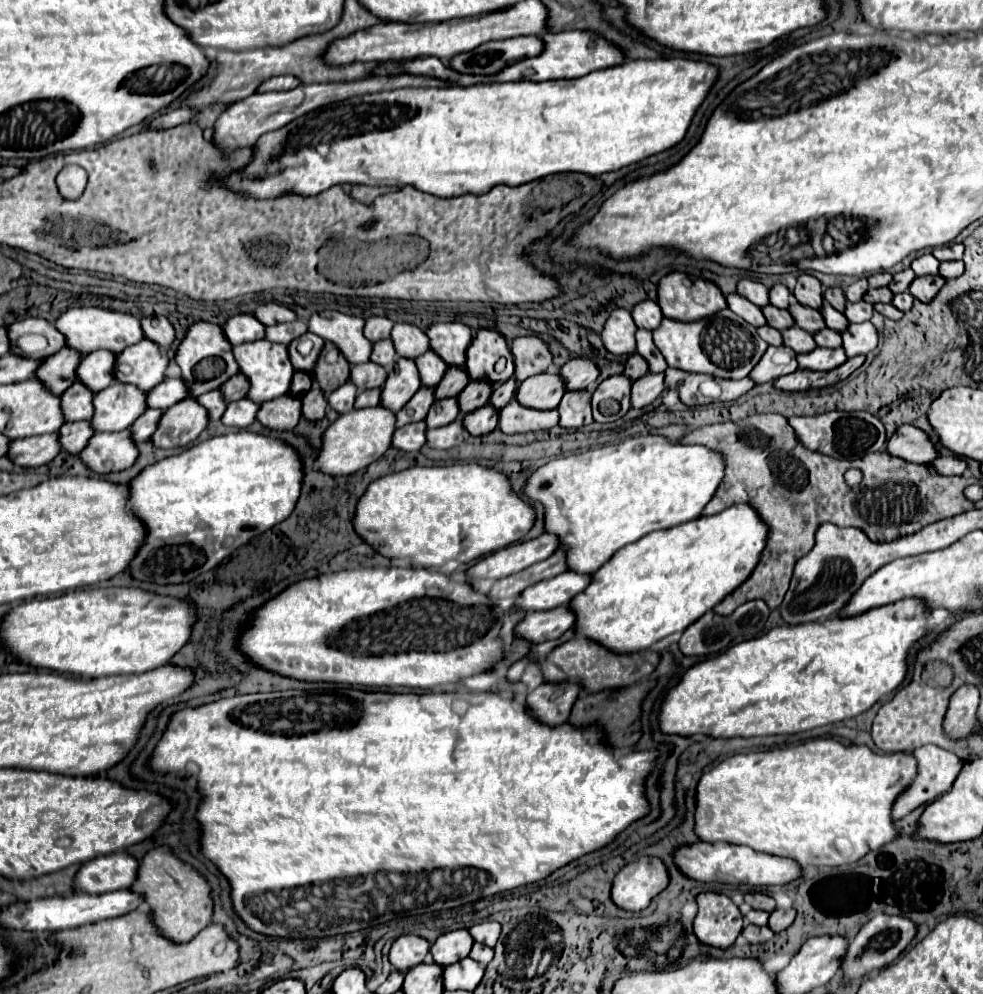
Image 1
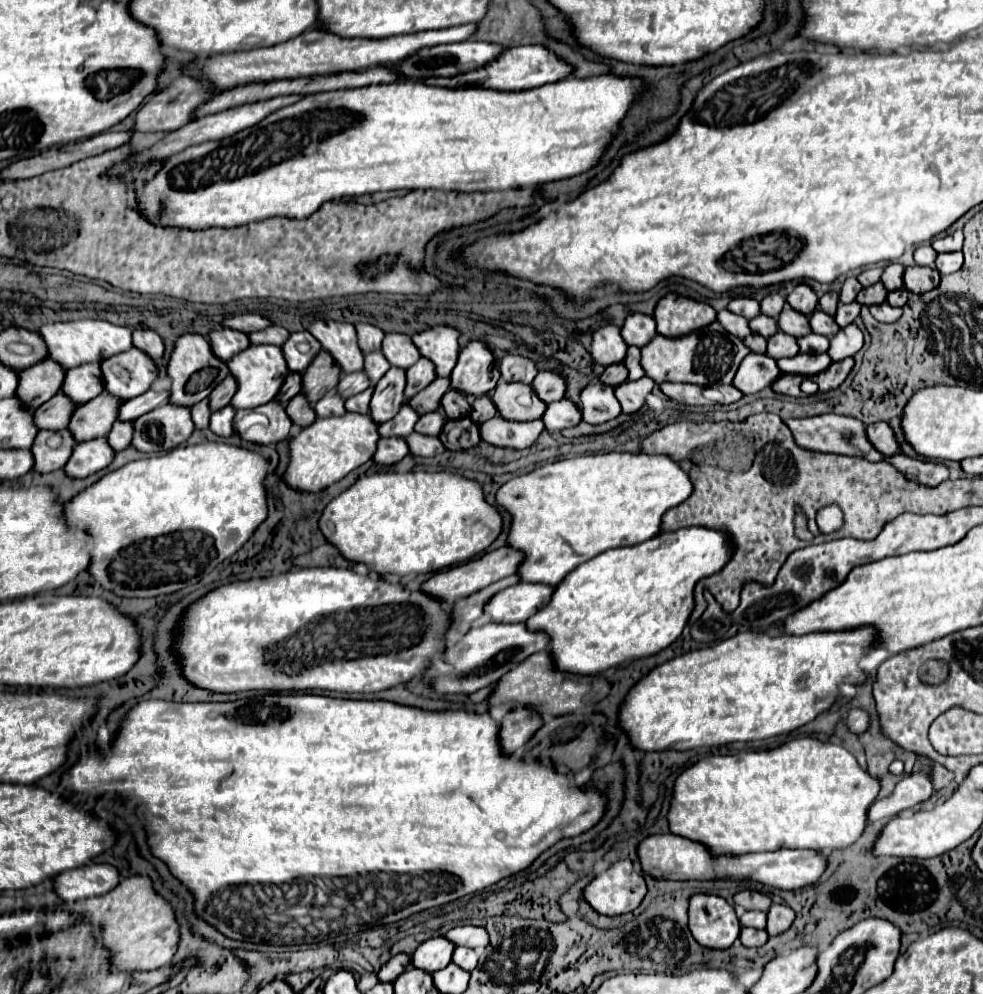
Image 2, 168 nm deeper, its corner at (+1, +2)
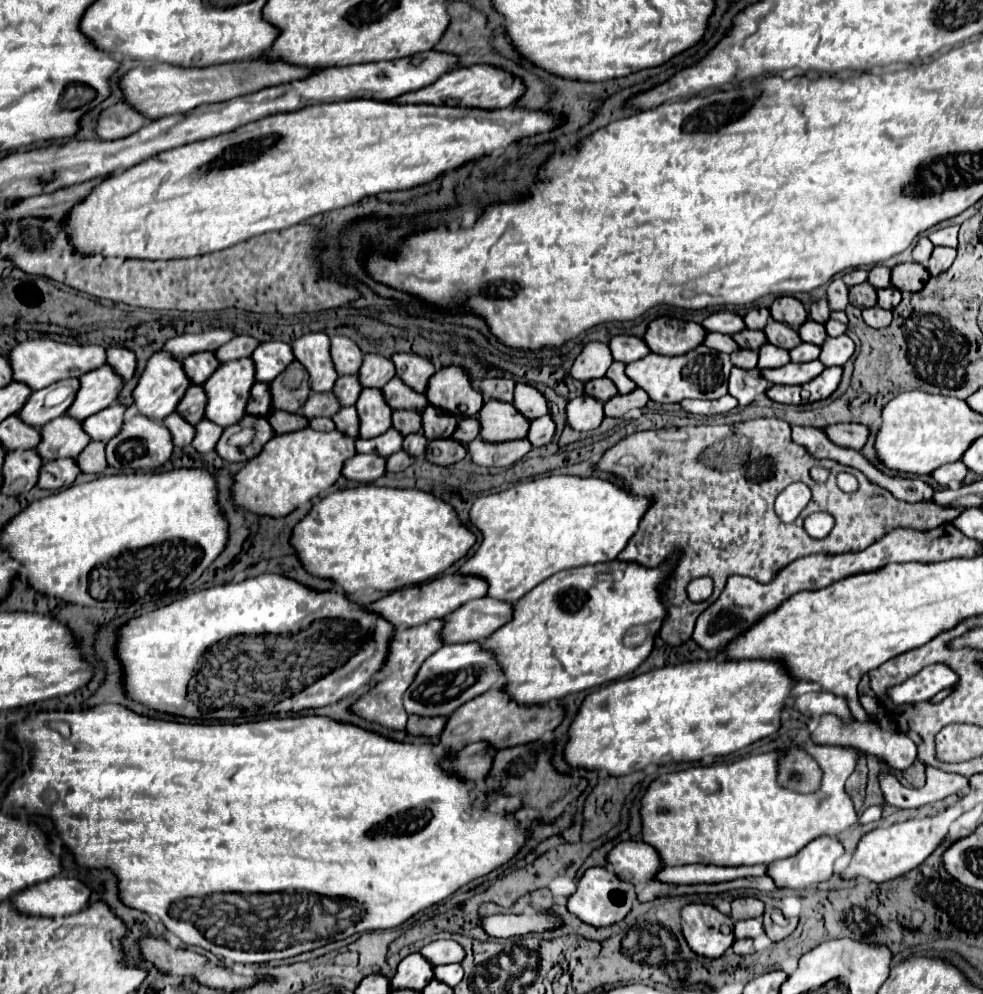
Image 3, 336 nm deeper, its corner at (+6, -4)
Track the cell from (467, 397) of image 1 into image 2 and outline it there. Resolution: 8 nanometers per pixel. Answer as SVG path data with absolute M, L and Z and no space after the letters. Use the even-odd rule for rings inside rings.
M449 390L443 400L441 400L441 408L445 412L445 416L449 420L453 418L463 418L463 416L469 416L469 410L471 410L471 404L467 400L467 394L461 394L459 390Z

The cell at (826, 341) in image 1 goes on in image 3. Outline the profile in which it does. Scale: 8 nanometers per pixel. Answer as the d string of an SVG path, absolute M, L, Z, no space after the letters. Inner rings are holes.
M800 344L790 350L792 362L812 362L820 356L820 346L816 344Z

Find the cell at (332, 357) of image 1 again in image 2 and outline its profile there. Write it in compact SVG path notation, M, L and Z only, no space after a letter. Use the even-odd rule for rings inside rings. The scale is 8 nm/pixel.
M321 350L321 354L317 354L303 372L303 384L305 384L303 394L311 404L315 404L323 398L323 394L337 388L339 378L341 378L341 368L333 364L329 354Z

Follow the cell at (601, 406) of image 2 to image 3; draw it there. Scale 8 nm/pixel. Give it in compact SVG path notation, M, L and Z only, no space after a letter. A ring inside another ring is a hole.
M590 396L574 398L566 406L566 418L574 430L594 430L604 418L602 402L592 400Z

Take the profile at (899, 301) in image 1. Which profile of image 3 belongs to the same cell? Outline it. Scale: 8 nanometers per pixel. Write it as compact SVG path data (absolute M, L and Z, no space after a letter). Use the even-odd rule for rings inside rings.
M886 288L886 290L878 290L878 306L886 308L886 310L894 310L900 304L900 290L896 288Z

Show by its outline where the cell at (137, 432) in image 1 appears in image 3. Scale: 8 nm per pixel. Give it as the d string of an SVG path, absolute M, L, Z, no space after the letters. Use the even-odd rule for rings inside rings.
M90 442L84 452L76 458L78 468L82 474L98 474L104 472L106 468L106 458L104 458L104 442Z

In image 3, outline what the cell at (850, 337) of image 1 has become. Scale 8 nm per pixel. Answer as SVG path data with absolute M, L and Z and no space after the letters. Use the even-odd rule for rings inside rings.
M842 334L838 338L824 340L818 360L824 366L844 366L852 354L854 354L854 342L846 334Z

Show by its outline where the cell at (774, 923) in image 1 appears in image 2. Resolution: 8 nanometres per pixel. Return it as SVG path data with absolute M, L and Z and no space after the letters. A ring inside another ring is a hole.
M773 904L769 908L769 912L767 912L767 926L765 926L765 930L767 930L769 936L777 936L777 934L785 932L793 924L793 920L795 920L795 912L789 906Z

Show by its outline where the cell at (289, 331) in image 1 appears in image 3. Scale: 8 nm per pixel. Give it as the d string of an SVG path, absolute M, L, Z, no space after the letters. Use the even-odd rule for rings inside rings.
M234 336L228 344L224 344L220 350L216 350L214 356L220 360L220 364L224 364L230 360L248 358L256 346L258 346L258 340L252 336Z

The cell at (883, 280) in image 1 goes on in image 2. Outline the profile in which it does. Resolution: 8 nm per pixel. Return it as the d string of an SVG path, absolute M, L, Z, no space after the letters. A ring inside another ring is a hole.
M873 266L873 268L863 270L863 272L857 276L857 280L859 280L863 286L871 286L871 284L877 284L877 282L881 280L881 274L883 274L883 270L877 268L877 266Z

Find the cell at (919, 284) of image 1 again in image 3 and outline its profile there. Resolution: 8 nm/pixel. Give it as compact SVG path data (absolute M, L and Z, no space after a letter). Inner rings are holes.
M904 262L892 268L892 286L898 290L918 292L928 282L930 274L922 264L916 262Z

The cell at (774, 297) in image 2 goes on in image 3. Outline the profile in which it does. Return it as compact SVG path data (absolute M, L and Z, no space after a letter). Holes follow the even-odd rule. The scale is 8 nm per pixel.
M752 308L744 316L744 324L748 330L762 330L770 318L770 312L766 308Z

